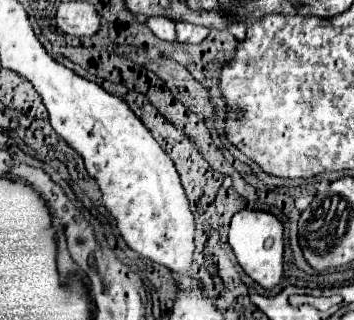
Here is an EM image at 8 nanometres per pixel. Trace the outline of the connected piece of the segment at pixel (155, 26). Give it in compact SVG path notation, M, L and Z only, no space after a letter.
M149 17L147 27L163 41L175 41L175 21L167 17Z

